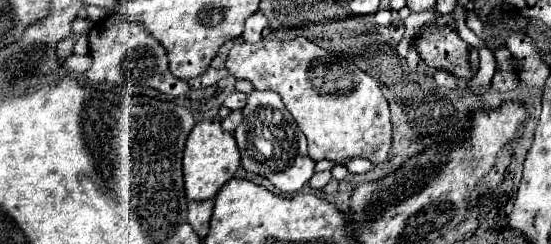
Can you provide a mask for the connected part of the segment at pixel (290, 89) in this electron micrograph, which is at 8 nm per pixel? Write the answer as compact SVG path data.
M307 38L293 40L269 40L247 44L237 42L227 54L225 68L235 78L249 80L257 90L279 92L287 110L295 118L297 126L309 140L309 156L313 160L331 160L335 164L345 164L353 158L365 158L373 164L385 162L391 148L391 116L387 98L381 92L381 86L367 72L359 70L355 64L329 54L327 50L315 46Z

